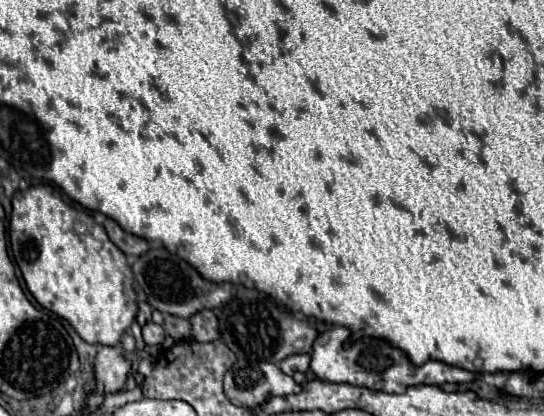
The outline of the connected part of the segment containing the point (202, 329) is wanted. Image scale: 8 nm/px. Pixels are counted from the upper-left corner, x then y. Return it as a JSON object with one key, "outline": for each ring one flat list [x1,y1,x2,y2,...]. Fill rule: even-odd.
{"outline":[[202,309,190,317,192,339,194,341,214,341,218,339,218,321,210,309]]}

